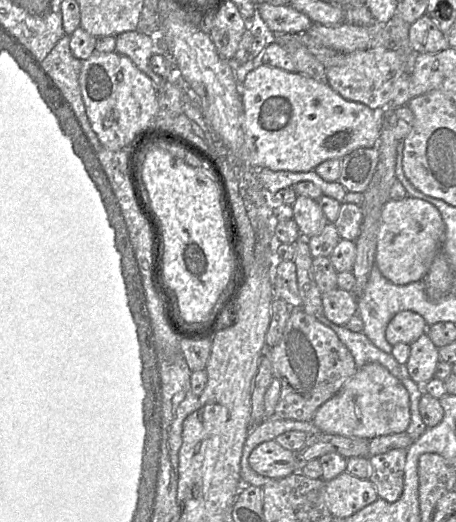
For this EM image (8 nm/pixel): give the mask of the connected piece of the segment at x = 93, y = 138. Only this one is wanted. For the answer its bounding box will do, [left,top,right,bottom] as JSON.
[42,34,105,153]

